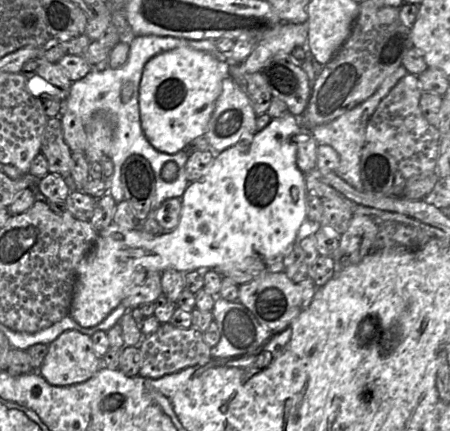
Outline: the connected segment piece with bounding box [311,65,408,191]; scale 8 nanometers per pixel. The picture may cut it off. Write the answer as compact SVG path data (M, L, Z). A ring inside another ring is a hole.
M400 65L392 74L383 80L377 90L370 97L346 111L336 119L311 129L318 144L329 145L338 153L339 166L336 169L337 176L358 191L364 191L360 177L360 156L364 144L367 123L380 101L407 73L406 68Z

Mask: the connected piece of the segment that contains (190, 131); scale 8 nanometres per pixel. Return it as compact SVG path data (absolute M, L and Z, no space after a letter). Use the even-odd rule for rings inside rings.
M188 47L157 54L145 64L139 87L140 121L144 135L155 149L174 154L206 133L227 65Z

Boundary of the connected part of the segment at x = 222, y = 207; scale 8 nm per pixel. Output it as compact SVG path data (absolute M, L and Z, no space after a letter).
M290 112L280 118L274 118L261 131L254 134L254 138L249 148L242 151L238 143L228 149L215 153L215 158L207 170L207 172L198 180L190 182L181 198L182 208L180 214L180 222L172 231L165 231L161 236L152 238L143 233L140 229L126 229L115 223L110 224L103 230L98 232L97 239L88 252L81 260L77 267L77 278L73 293L72 303L69 316L71 316L80 326L84 328L92 328L101 323L119 304L134 287L143 283L149 273L163 272L167 269L175 269L182 273L193 270L210 270L223 265L235 265L248 259L262 259L267 263L268 269L279 267L279 260L288 253L289 248L296 241L298 230L302 223L308 219L306 212L306 195L308 193L306 187L305 174L297 166L297 145L296 135L301 128L300 118L294 116Z

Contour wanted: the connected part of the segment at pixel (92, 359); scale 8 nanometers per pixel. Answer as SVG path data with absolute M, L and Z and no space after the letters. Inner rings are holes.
M67 330L48 345L47 355L37 372L51 385L70 386L87 381L101 368L102 357L93 350L91 336Z

